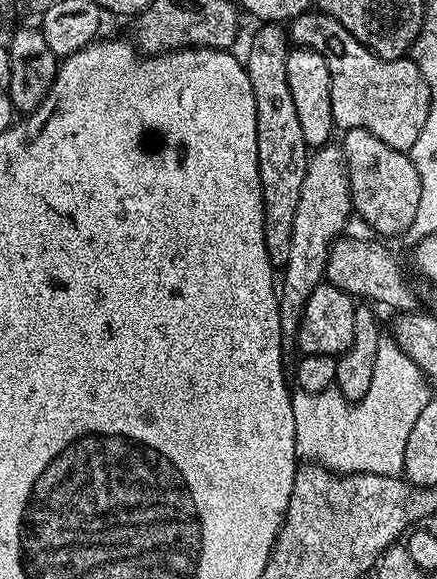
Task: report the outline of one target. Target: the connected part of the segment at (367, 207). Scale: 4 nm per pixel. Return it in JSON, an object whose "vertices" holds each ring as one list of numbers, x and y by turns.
{"vertices":[[351,129,344,132,339,146,345,153,345,170,349,172,349,188,353,198,353,210,373,231,381,235,404,236,405,230,415,221,415,213,419,213,419,197,421,196,421,182,419,173,415,169,412,158,406,152,391,149,375,133,367,133,367,129]]}

